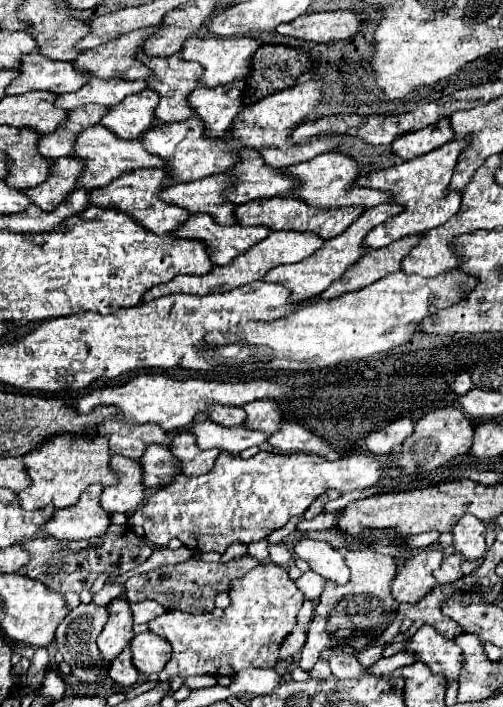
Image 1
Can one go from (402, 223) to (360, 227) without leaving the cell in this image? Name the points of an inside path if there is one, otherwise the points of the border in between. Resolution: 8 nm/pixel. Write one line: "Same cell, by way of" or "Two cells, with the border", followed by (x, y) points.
Two cells, with the border (367, 250), (365, 247), (362, 247), (362, 241), (365, 239), (365, 236), (373, 228), (391, 218), (391, 216), (402, 212), (402, 206), (390, 201)

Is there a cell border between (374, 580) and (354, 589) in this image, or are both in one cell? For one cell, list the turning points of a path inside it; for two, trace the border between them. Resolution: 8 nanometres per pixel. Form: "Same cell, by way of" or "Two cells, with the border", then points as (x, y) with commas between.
Same cell, by way of (364, 586)

